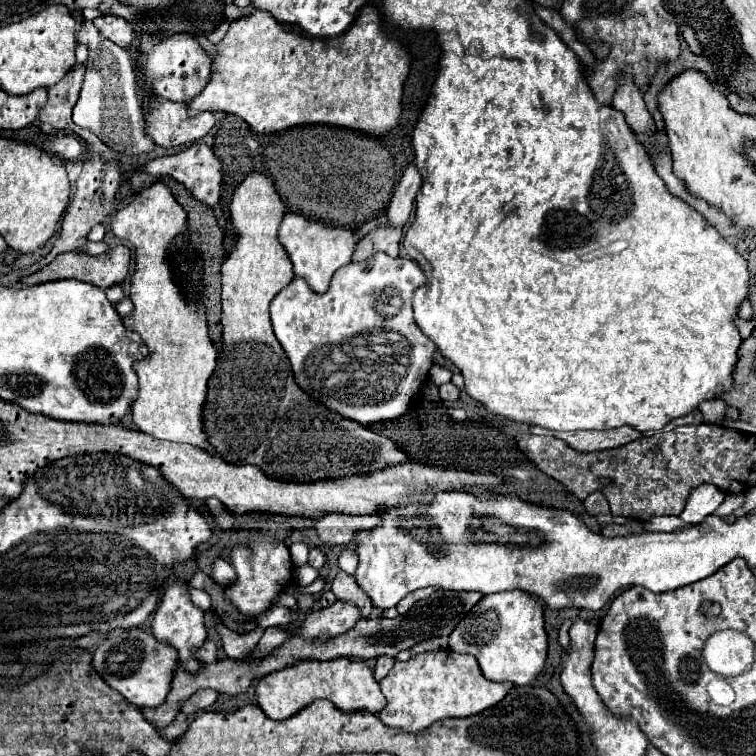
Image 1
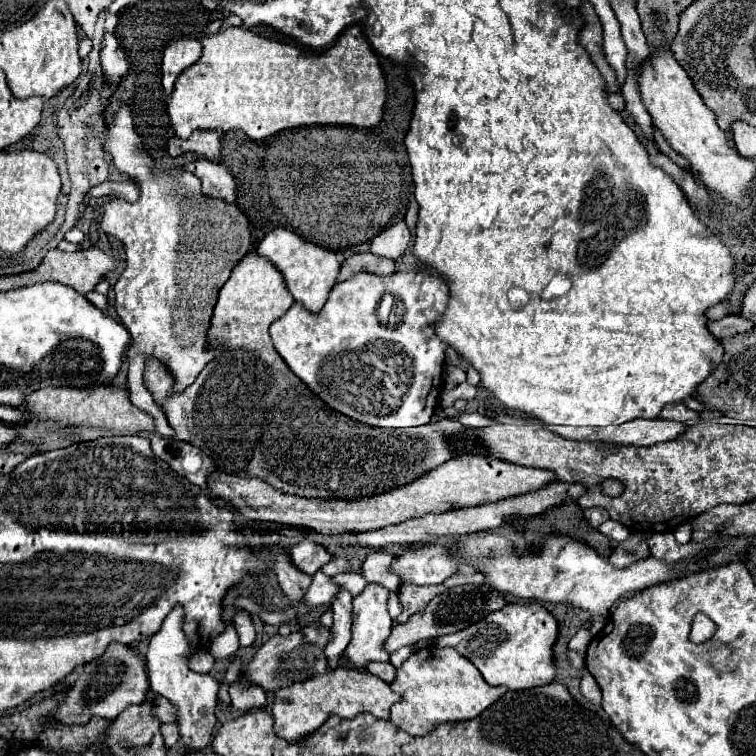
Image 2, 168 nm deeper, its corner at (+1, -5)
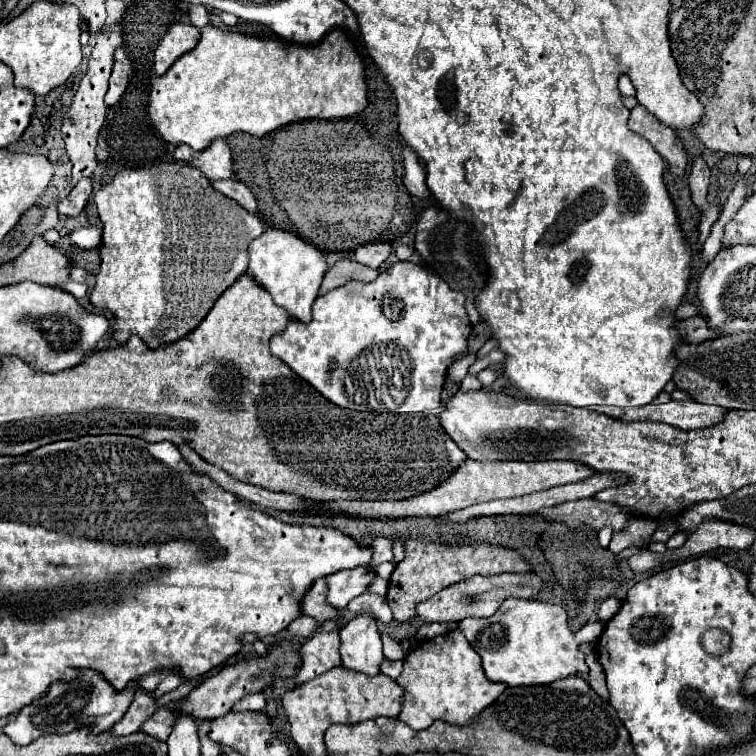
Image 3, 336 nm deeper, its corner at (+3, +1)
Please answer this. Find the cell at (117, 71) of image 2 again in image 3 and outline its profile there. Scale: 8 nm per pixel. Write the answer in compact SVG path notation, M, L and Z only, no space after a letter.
M116 55L114 73L110 77L110 87L106 93L106 105L108 107L114 107L120 101L120 97L124 95L124 91L130 83L130 77L132 77L132 65L118 65L118 55Z

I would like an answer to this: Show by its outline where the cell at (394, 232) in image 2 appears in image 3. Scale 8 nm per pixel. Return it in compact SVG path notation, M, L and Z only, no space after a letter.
M368 243L368 245L360 245L354 253L352 253L352 259L366 265L366 267L372 267L372 269L380 269L382 263L390 257L390 249L392 245L390 243Z

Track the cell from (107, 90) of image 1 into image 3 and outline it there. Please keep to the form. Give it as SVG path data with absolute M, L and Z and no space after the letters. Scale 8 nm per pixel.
M180 161L163 162L148 168L122 169L114 181L106 187L102 187L100 191L96 191L96 207L98 207L98 217L102 221L102 243L100 243L100 271L96 275L96 287L90 293L90 303L98 309L106 309L114 315L114 327L112 327L112 335L118 343L126 343L130 335L138 335L148 347L156 349L164 343L172 343L182 339L184 335L188 335L192 329L198 327L198 323L206 317L206 313L212 309L214 301L240 277L246 273L248 269L248 243L256 237L260 237L260 233L264 231L264 225L258 217L250 215L246 209L242 209L236 201L220 195L206 177L202 177L202 173L198 169L192 169L186 163Z

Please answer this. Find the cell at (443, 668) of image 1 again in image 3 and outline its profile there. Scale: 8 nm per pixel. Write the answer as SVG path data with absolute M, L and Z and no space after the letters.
M460 629L446 635L420 641L404 659L404 671L396 681L404 689L400 721L410 725L414 731L430 727L436 719L450 725L468 725L472 717L484 711L500 693L504 693L504 683L488 681L482 669L480 655L468 645Z

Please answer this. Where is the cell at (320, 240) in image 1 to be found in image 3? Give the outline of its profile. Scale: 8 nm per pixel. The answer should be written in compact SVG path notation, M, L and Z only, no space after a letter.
M268 229L248 245L248 277L266 289L274 303L288 311L288 315L300 323L312 319L312 303L318 297L318 289L328 265L324 253L314 245L308 245L300 237L282 229Z

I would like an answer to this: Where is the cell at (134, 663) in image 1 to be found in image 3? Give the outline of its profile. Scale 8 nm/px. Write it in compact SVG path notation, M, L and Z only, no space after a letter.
M84 669L74 681L60 683L60 685L54 683L46 697L24 707L18 715L14 715L8 721L8 725L4 727L4 733L16 745L28 745L40 735L70 733L76 727L88 727L92 733L102 733L102 731L108 731L114 723L118 723L124 717L128 705L132 703L132 697L134 697L134 689L126 687L124 691L118 693L100 673Z

